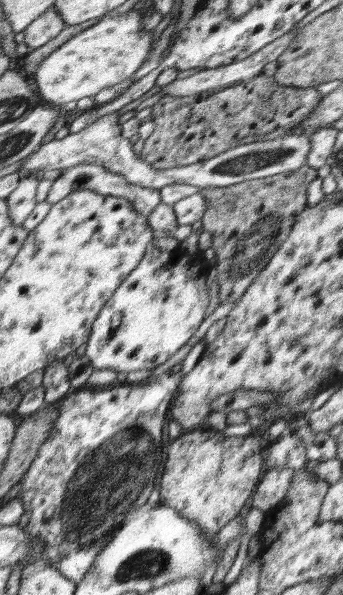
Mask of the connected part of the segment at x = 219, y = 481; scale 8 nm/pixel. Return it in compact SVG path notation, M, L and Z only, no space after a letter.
M187 432L171 440L160 486L159 505L174 508L180 517L196 521L209 538L216 536L250 501L265 474L265 454L257 438L226 437L220 432Z

